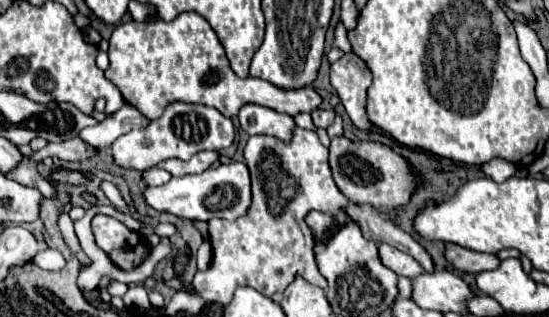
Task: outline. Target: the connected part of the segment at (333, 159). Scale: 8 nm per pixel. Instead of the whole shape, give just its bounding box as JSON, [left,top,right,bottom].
[329,137,421,213]

